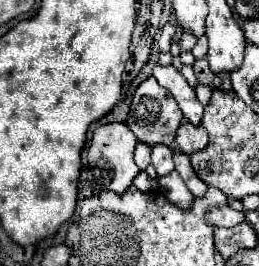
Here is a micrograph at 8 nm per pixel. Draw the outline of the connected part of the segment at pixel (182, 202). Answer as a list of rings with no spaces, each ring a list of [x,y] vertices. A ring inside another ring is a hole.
[[[172,171],[166,177],[158,177],[158,185],[164,191],[164,195],[168,197],[170,203],[174,203],[180,209],[188,209],[194,201],[194,195],[190,193],[190,189],[186,187],[186,183],[180,179],[178,171]]]

